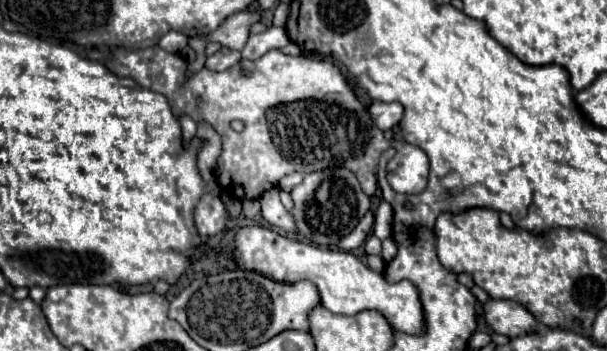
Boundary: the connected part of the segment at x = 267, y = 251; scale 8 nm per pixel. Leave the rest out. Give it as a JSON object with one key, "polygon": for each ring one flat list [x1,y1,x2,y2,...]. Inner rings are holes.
{"polygon":[[264,227,238,229,234,243,234,257,242,269,258,271,280,283,296,283,302,279,310,279,320,291,322,305,332,313,356,315,364,309,376,309,390,321,396,331,408,335,424,333,424,309,420,303,418,287,412,281,404,279,400,283,388,283,382,273,372,271,352,253,334,249,330,251,304,241,292,241]]}

